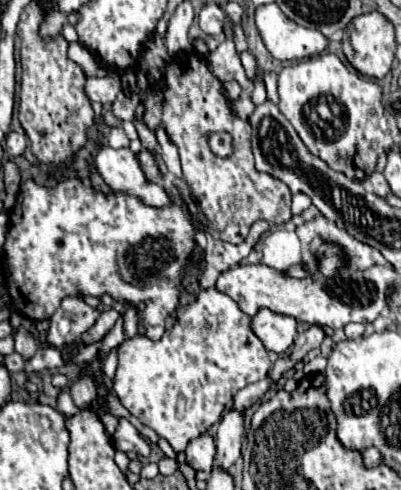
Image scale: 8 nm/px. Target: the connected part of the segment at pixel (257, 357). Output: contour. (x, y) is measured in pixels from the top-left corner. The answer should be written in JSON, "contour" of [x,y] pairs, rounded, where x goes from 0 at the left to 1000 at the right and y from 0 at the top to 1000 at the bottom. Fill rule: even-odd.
{"contour":[[[536,588],[496,596],[496,604],[466,620],[446,624],[436,665],[411,673],[411,682],[387,698],[362,682],[342,682],[312,694],[297,710],[297,747],[282,771],[282,796],[297,820],[337,849],[357,869],[382,873],[401,894],[411,894],[436,922],[466,914],[471,898],[516,882],[526,865],[546,861],[556,841],[576,833],[581,808],[616,784],[646,780],[671,763],[676,735],[651,702],[651,694],[626,673],[626,649],[596,633],[596,624]]]}

